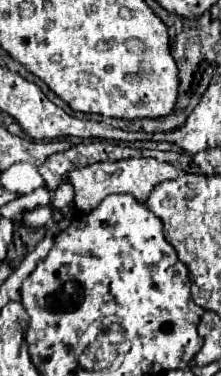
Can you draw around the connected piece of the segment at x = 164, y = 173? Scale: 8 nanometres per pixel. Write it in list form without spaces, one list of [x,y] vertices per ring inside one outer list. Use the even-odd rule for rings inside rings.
[[[124,159],[124,161],[100,161],[86,165],[82,169],[74,169],[68,173],[66,181],[74,185],[74,207],[80,211],[92,211],[94,207],[100,205],[100,201],[112,193],[128,193],[136,201],[144,203],[152,191],[154,185],[166,181],[166,179],[176,179],[180,171],[172,163],[160,163],[156,159]]]

